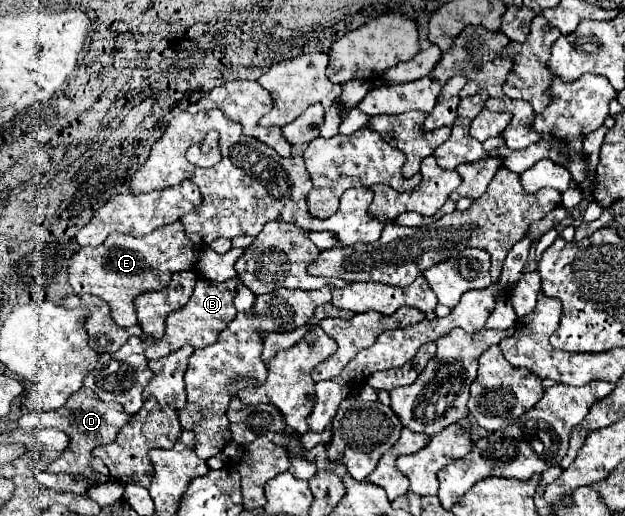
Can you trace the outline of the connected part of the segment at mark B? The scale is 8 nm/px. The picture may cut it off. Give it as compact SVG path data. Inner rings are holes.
M199 278L195 284L195 290L187 302L187 306L183 306L181 310L173 312L167 318L167 330L163 334L163 338L159 338L149 350L147 350L147 358L149 360L159 360L161 356L169 356L171 352L183 348L183 346L193 346L193 348L205 348L209 344L213 344L219 336L219 332L223 332L223 328L227 328L227 324L235 318L235 286L239 284L239 278L233 280L225 280L225 282L213 282L207 278Z

